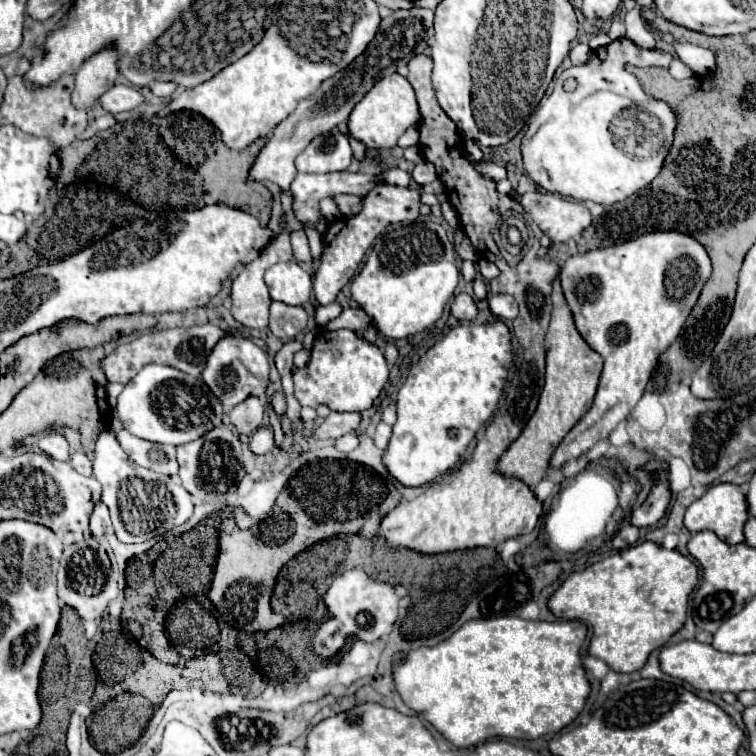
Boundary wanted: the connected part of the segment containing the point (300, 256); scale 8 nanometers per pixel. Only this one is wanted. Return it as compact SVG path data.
M302 229L302 231L294 231L294 233L290 233L290 241L292 241L294 259L300 261L300 263L302 263L302 261L310 263L310 261L312 261L312 255L310 255L310 249L308 249L308 239L306 239L304 229Z

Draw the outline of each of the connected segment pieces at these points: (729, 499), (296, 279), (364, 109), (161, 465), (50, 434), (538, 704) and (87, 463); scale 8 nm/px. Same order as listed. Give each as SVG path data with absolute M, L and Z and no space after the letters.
M718 483L712 485L700 499L696 499L684 515L684 525L688 531L698 533L698 531L714 531L724 543L736 545L744 541L742 527L748 521L748 511L746 511L746 497L738 485L730 483Z
M296 261L272 265L266 271L264 281L274 301L282 301L286 305L304 305L310 299L312 279Z
M392 73L384 77L384 81L378 81L366 95L364 99L352 109L348 129L350 135L356 137L358 141L366 143L370 149L390 149L396 145L398 137L412 125L418 125L420 121L420 111L418 111L418 101L416 93L410 85L410 81L398 73Z
M112 421L112 429L122 445L122 449L128 453L128 457L132 461L136 461L138 465L164 473L164 475L176 475L178 473L178 463L176 463L176 451L172 445L160 445L160 443L152 443L152 441L144 441L132 433L128 433L124 429L124 425L120 425L120 421Z
M46 431L40 435L38 439L38 447L48 453L50 457L54 459L60 459L60 461L66 461L70 455L68 455L68 441L62 433L58 431Z
M516 615L470 619L448 639L412 651L398 651L392 659L392 677L402 701L424 715L456 747L474 747L494 737L530 741L546 733L558 733L582 711L590 683L580 661L580 645L586 639L582 621L526 621Z
M78 451L72 455L72 467L82 475L92 475L92 461L86 457L84 451Z

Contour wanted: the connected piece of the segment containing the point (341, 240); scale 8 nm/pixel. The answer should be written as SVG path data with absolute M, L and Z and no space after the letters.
M378 183L364 199L362 199L362 211L354 217L340 217L340 221L330 223L324 233L324 253L318 265L318 271L314 275L314 297L320 305L328 305L336 299L340 289L354 277L358 271L364 253L374 243L374 239L390 225L400 221L416 221L420 209L420 189L408 189L408 187L396 187L388 183Z

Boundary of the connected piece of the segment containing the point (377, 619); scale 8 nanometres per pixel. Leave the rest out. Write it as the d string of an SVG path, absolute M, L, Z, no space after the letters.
M356 567L342 571L332 581L332 585L324 595L324 603L330 617L318 627L310 643L314 647L314 653L318 653L320 657L332 657L344 645L348 635L356 635L362 641L376 641L382 635L388 635L398 619L400 597L392 583L374 581L366 571Z

